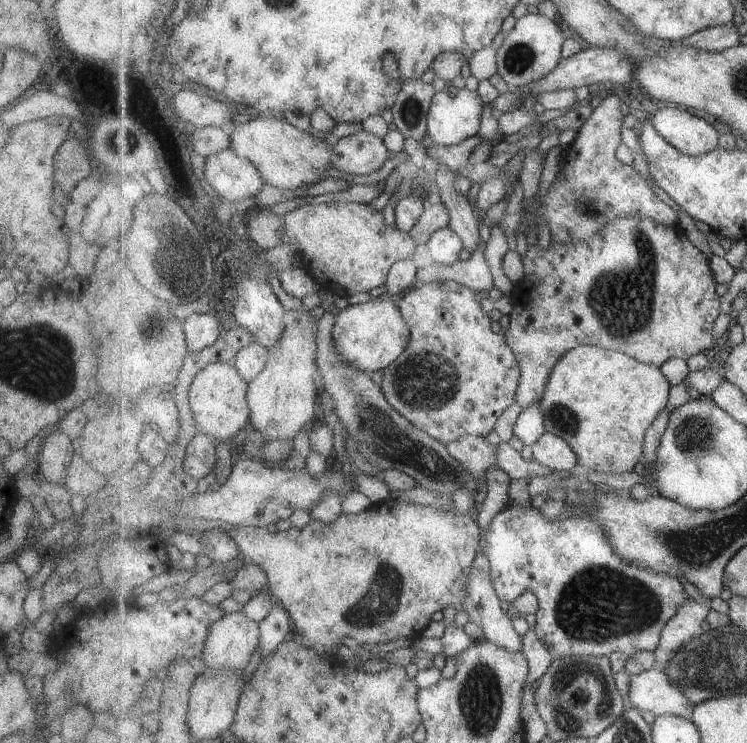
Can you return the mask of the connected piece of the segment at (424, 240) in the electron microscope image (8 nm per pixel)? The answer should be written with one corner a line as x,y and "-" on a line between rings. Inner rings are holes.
443,202
426,207
425,212
417,221
417,224
410,230
413,240
417,242
420,251
423,253
431,237
438,230
450,226
451,214

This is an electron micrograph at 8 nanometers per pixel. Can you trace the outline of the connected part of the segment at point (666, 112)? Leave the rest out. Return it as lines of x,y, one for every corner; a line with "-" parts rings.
664,106
653,115
657,132
679,152
699,156
719,147
720,135
713,124
677,106

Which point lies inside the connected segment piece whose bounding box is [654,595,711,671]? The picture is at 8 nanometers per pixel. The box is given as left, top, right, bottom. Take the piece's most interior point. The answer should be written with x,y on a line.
689,622

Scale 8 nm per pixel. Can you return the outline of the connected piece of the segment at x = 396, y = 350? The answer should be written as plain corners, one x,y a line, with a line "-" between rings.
387,296
371,297
365,303
345,305
336,316
333,328
333,340
337,342
337,350
347,362
361,373
382,371
407,350
411,342
411,330
399,310
399,306

